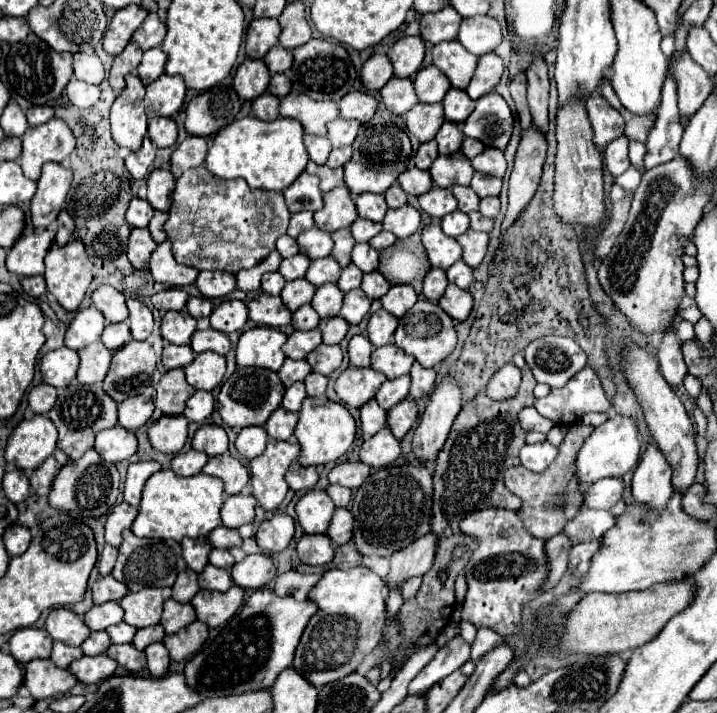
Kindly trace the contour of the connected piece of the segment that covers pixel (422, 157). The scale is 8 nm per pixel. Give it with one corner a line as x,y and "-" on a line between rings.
428,141
422,143
414,155
414,165
418,169
430,169
432,161
438,157
438,149
436,149
436,141

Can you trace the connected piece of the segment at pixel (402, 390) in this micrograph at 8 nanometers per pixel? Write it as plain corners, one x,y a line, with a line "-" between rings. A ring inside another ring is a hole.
400,375
400,379
388,379
376,393
376,401
380,403
380,407
384,407
386,411
390,407
394,407
396,403
400,403
410,389
410,375

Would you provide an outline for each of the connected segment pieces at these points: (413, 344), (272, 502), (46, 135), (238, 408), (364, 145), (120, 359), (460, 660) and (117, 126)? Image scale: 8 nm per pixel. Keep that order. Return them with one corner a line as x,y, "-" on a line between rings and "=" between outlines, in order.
420,299
398,323
398,329
394,333
394,345
400,347
404,353
414,355
416,361
420,361
422,367
434,367
442,363
456,347
456,329
450,315
442,311
438,303
432,303
428,299
=
270,439
266,451
250,461
252,495
266,511
278,509
278,505
284,501
288,493
284,473
298,455
300,455
298,443
=
50,119
38,127
30,127
22,137
20,165
28,179
38,179
44,163
64,161
74,151
76,139
62,119
=
238,367
226,383
222,383
218,405
220,405
220,417
226,421
232,429
242,429
250,425
264,425
272,411
276,411
282,403
286,387
282,385
280,377
274,371
262,369
262,367
=
362,125
358,137
352,143
352,159
344,165
344,181
352,195
360,193
384,193
402,171
412,155
412,145
404,129
396,125
=
130,341
120,351
114,351
110,371
104,379
104,391
122,403
128,397
140,395
148,385
156,369
156,353
146,341
=
456,635
442,649
438,649
436,657
410,681
410,695
422,695
434,683
448,677
452,671
460,669
470,659
470,645
=
126,75
126,89
116,97
110,109
110,125
116,145
138,151
146,135
146,123
144,85
138,75

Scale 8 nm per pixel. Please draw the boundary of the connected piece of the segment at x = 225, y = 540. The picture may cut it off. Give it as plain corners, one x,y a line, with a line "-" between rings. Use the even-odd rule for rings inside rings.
224,525
216,527
210,535
208,535
212,547
218,547
218,549
232,549
232,547
240,547
242,545
242,539
238,535
236,529
228,529

